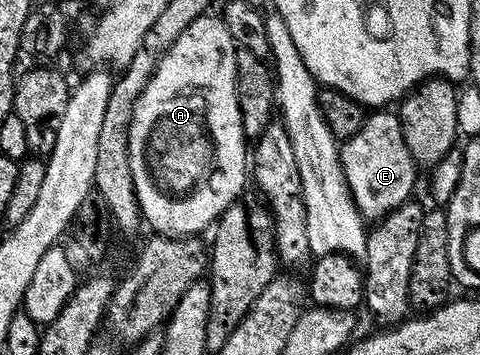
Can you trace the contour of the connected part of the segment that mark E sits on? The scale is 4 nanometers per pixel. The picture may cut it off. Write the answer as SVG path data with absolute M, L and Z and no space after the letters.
M372 110L367 113L362 130L354 138L340 144L340 165L352 192L352 200L365 221L375 222L413 195L418 165L402 138L400 117L392 110Z

